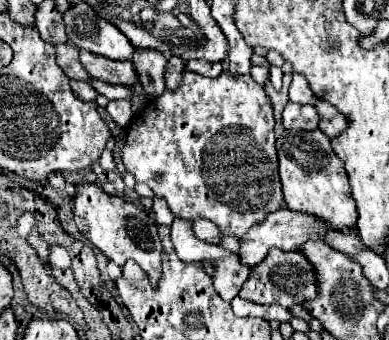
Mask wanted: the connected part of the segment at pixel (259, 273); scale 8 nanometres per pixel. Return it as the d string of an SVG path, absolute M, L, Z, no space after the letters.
M271 248L267 258L251 270L239 296L257 304L281 304L285 308L293 304L303 304L317 296L315 270L301 252L285 252L279 248Z

